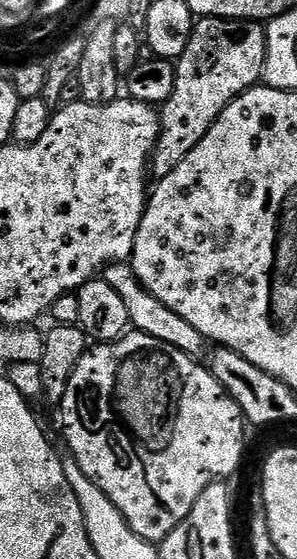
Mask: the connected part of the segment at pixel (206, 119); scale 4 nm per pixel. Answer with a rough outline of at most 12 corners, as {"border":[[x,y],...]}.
{"border":[[202,17],[175,62],[150,173],[170,175],[261,84],[265,26]]}

